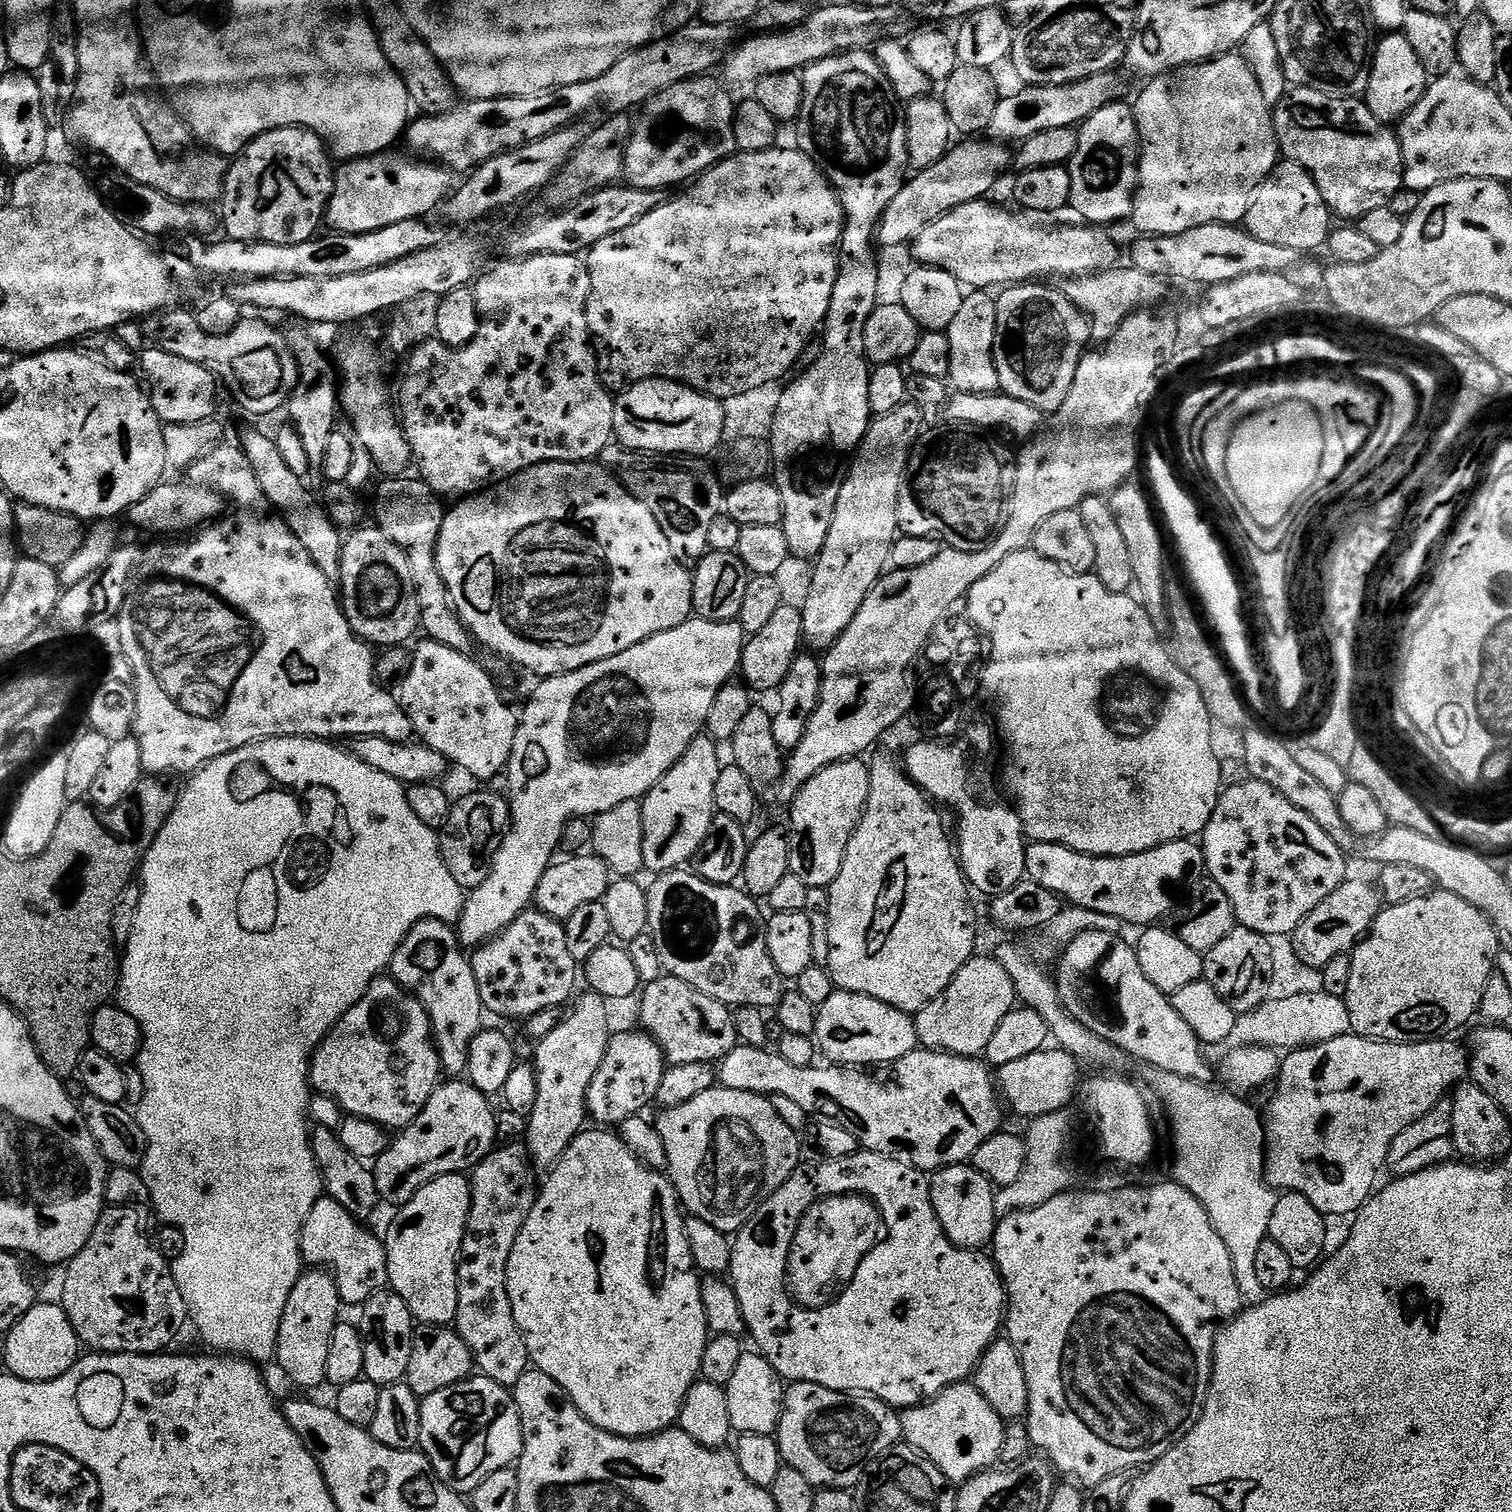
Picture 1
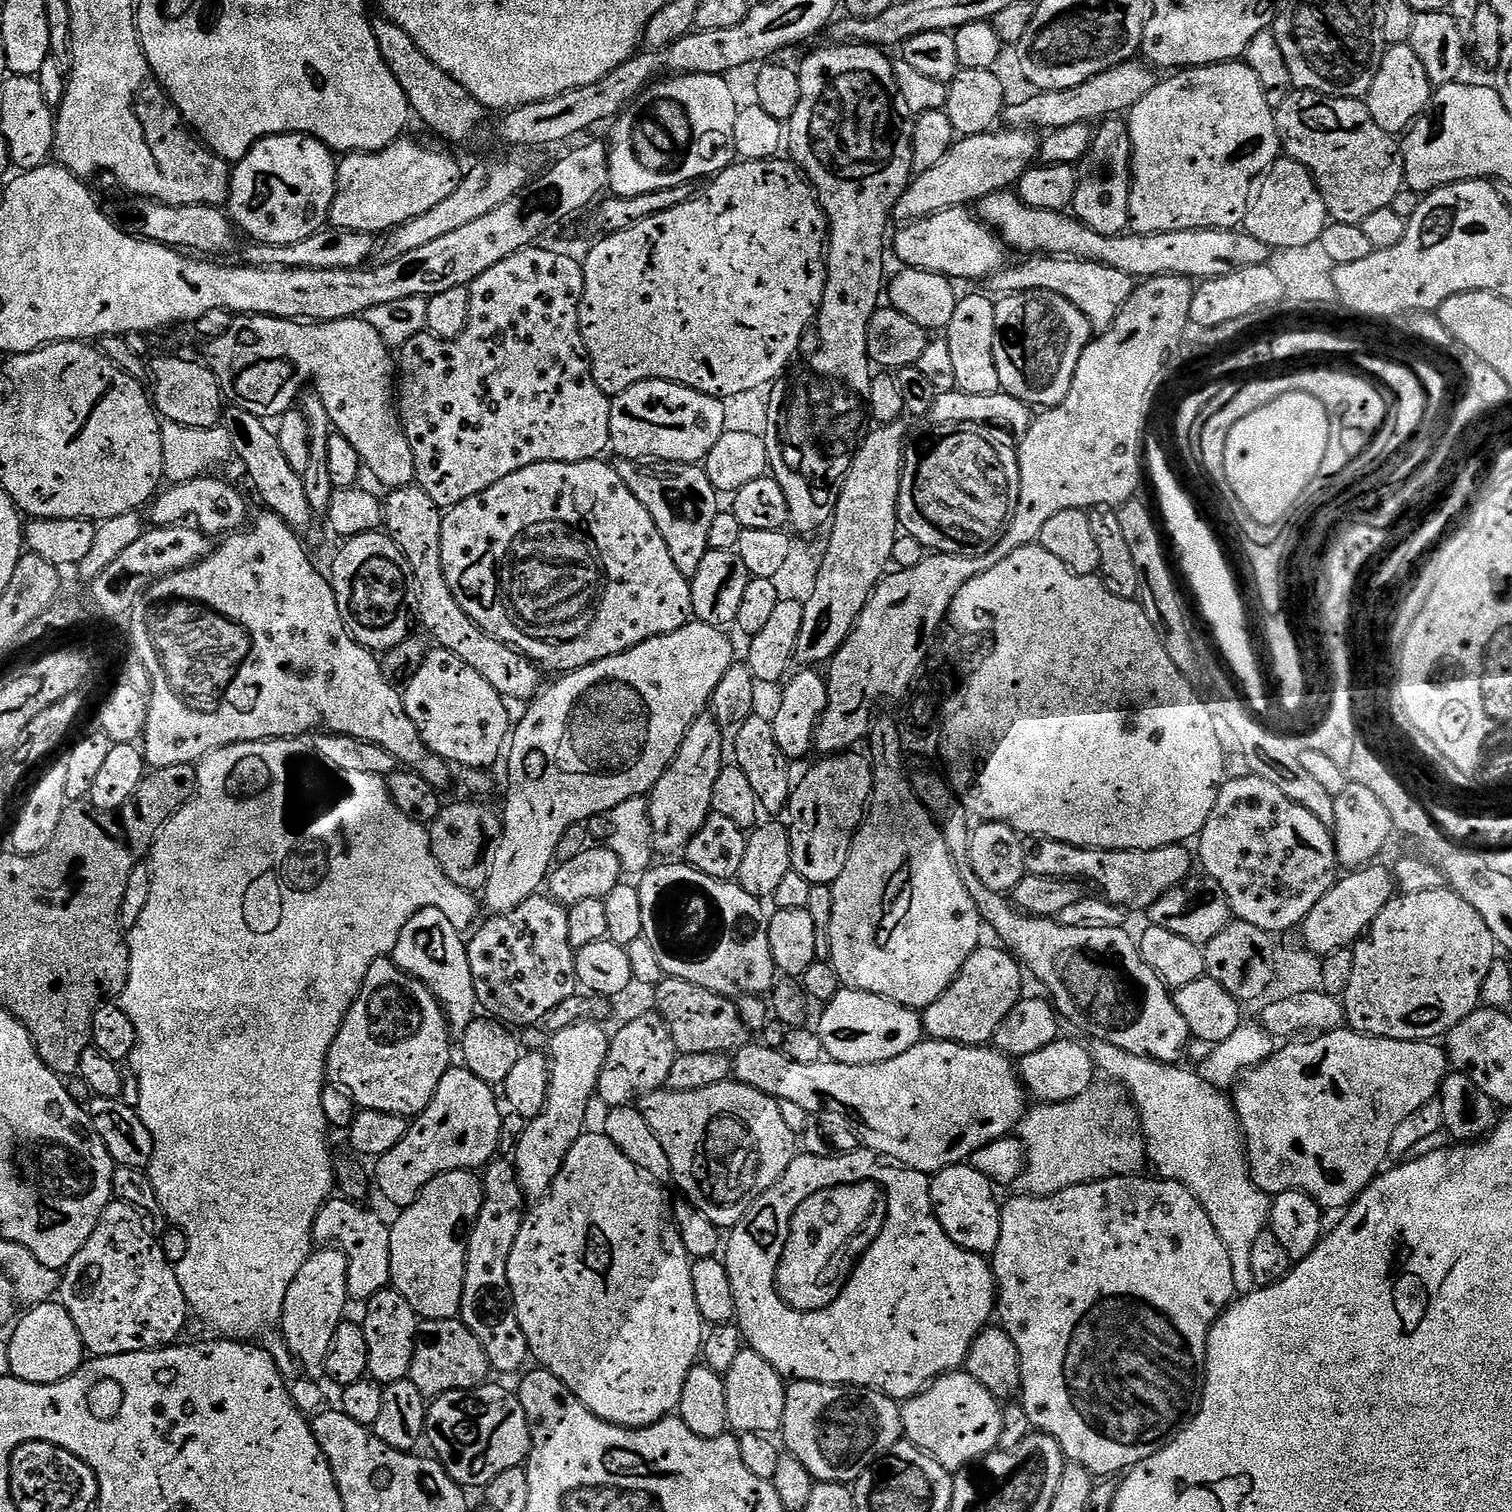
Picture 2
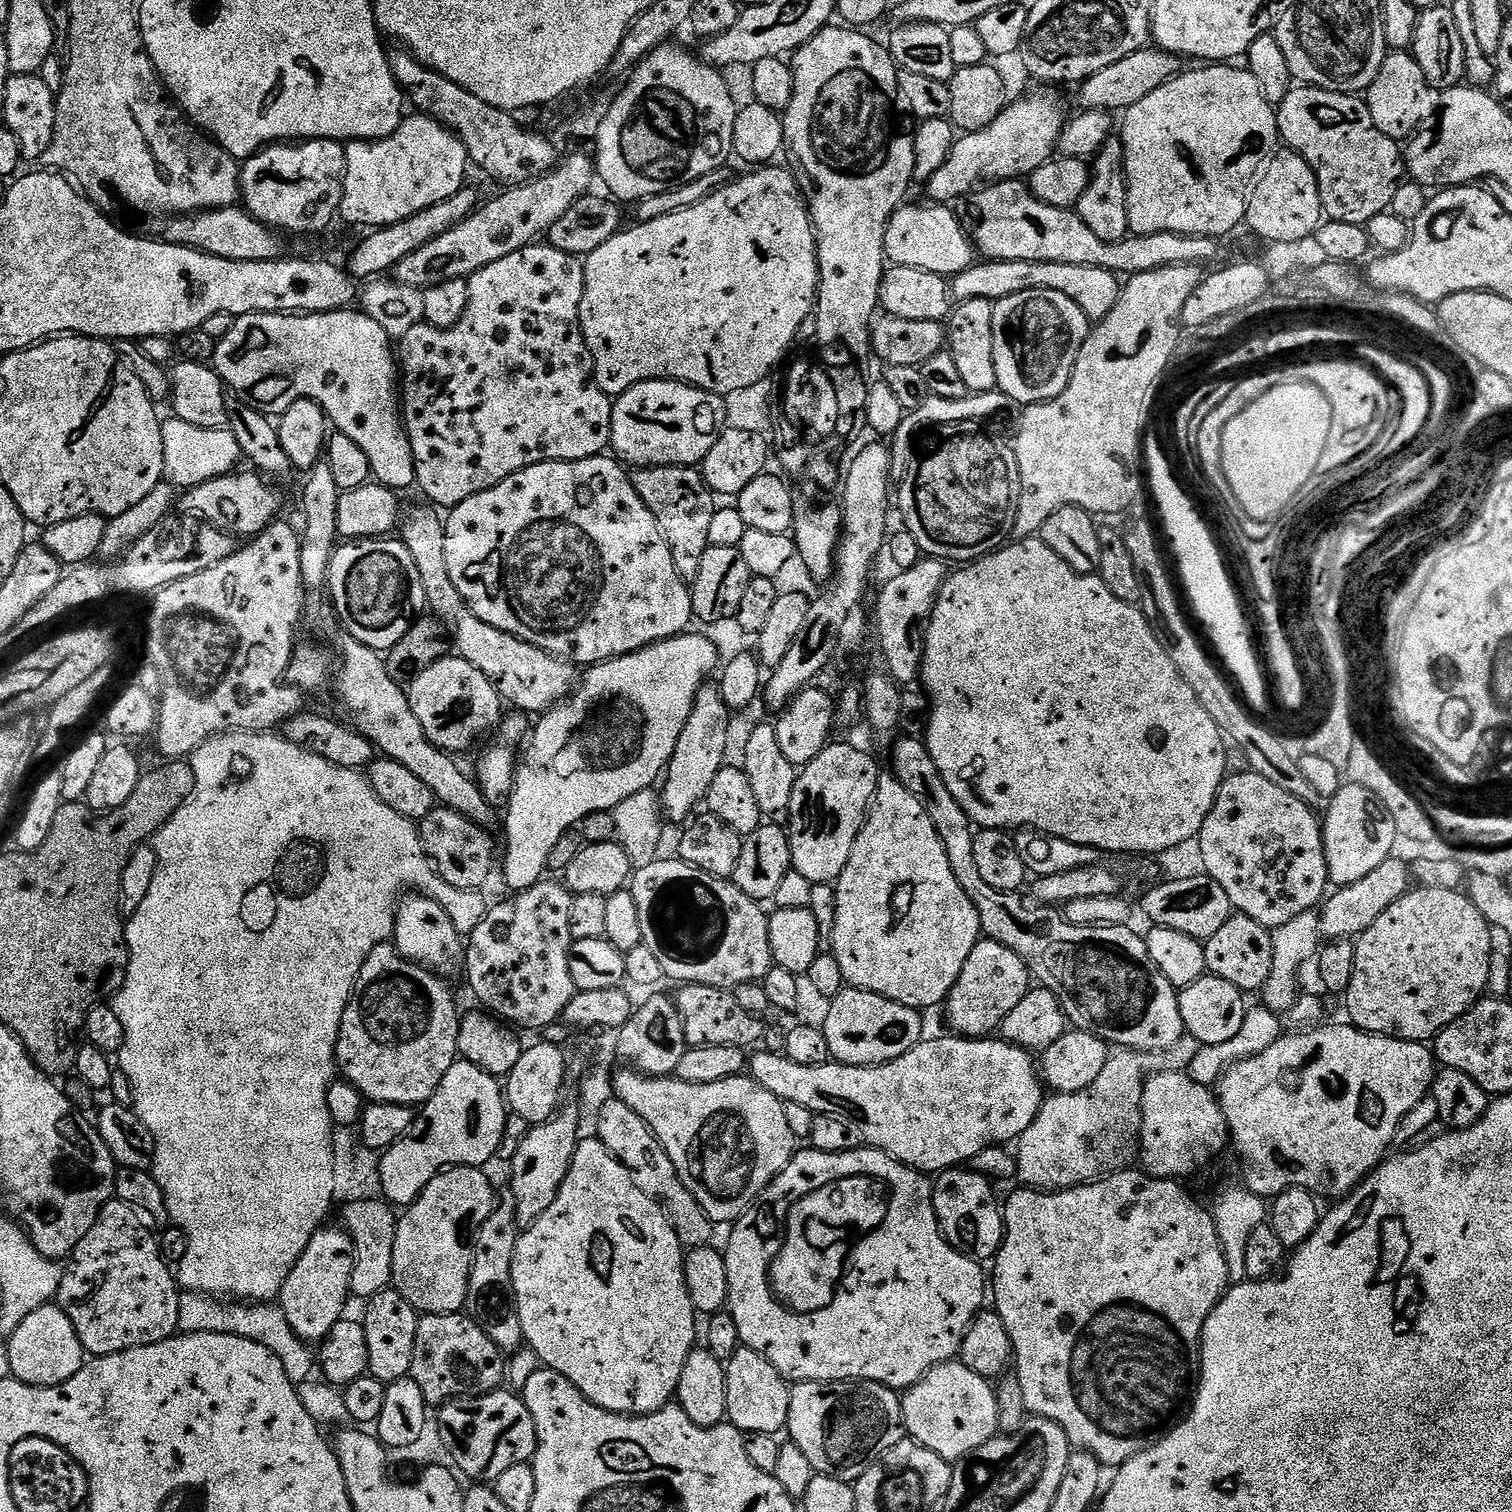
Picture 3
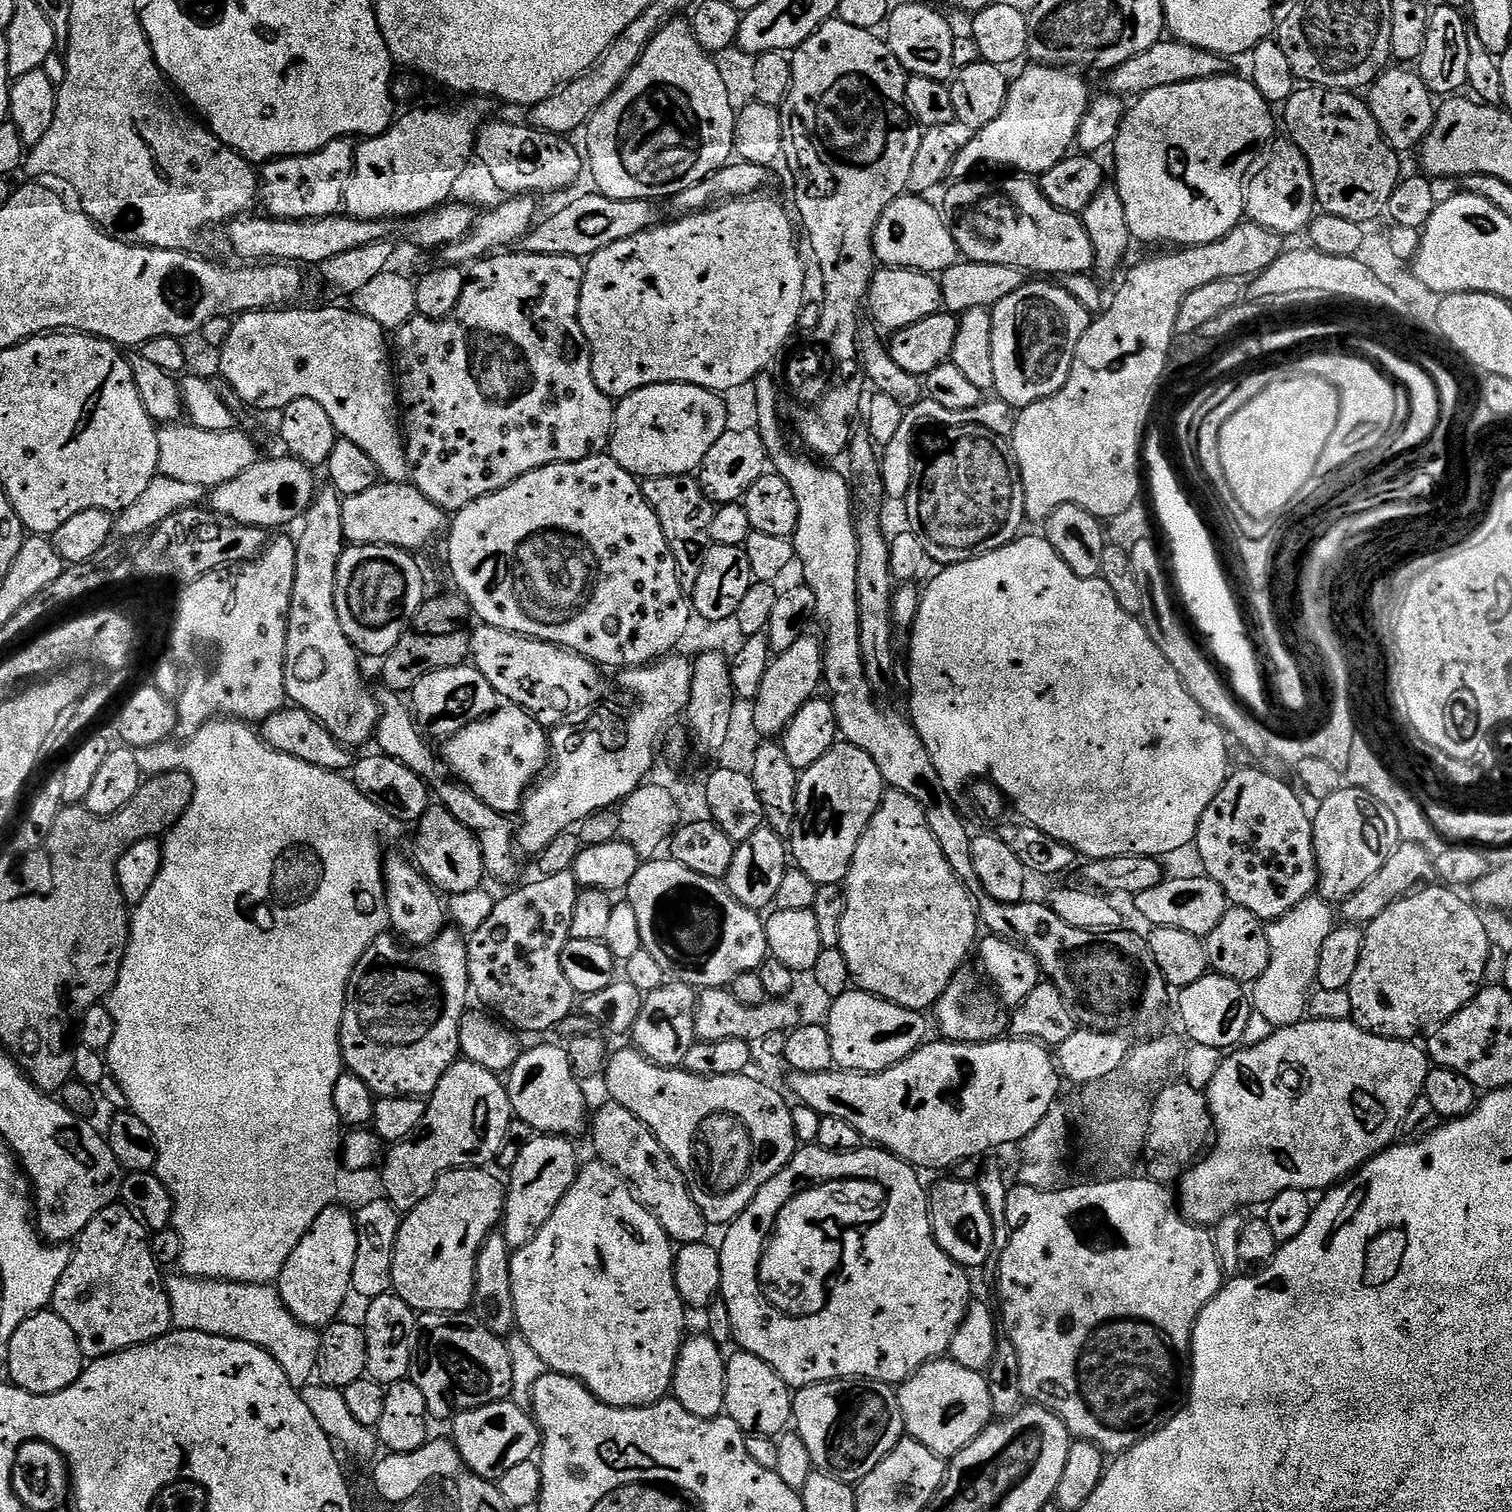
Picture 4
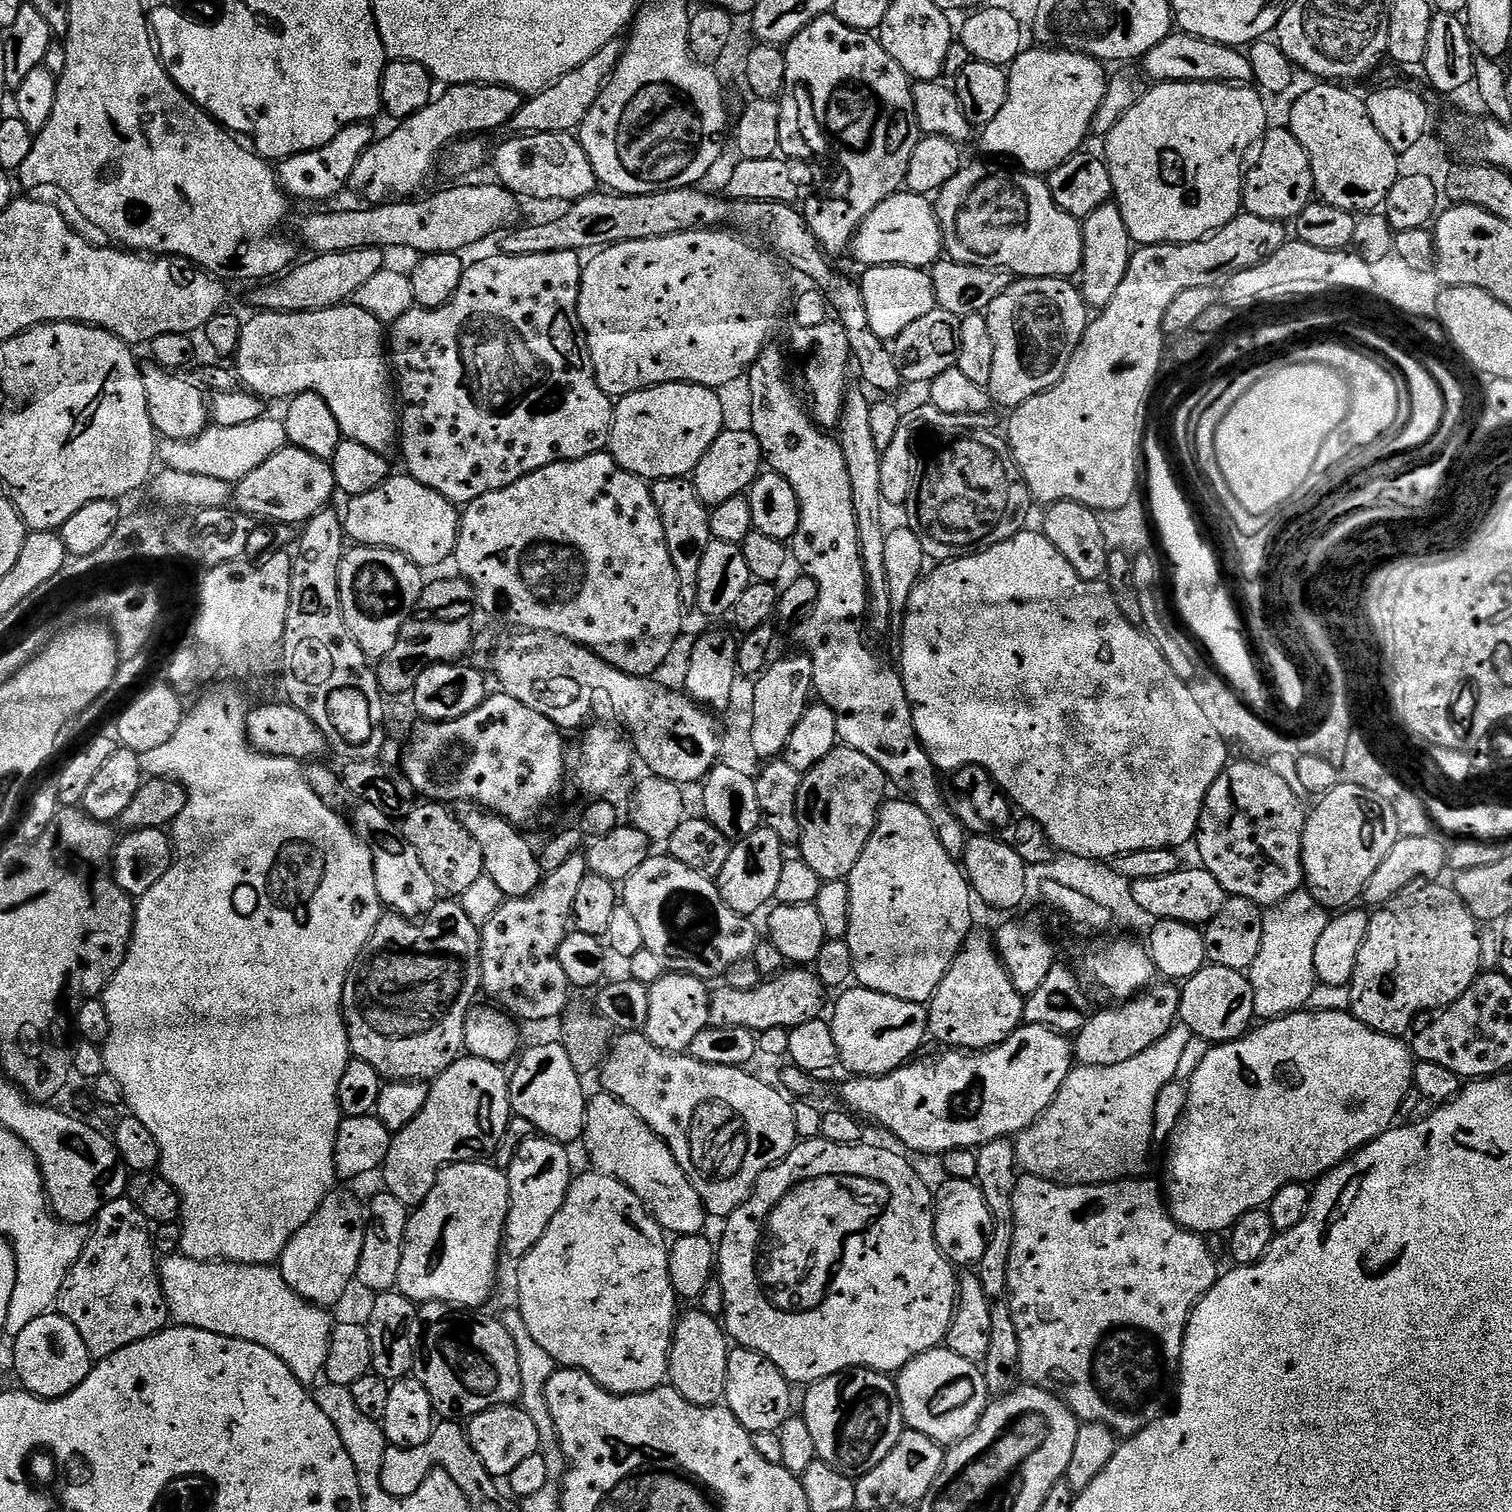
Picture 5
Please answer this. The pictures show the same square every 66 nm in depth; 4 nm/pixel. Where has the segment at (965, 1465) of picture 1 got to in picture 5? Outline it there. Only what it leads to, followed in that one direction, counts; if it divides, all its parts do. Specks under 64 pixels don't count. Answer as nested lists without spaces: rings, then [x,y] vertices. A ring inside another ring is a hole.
[[[947,1346],[931,1348],[929,1352],[915,1356],[905,1368],[900,1369],[894,1383],[905,1425],[913,1432],[926,1434],[926,1438],[941,1446],[951,1446],[966,1438],[966,1434],[974,1430],[974,1426],[990,1403],[990,1393],[983,1371],[973,1361],[954,1354]]]

